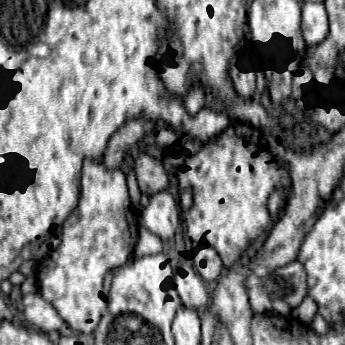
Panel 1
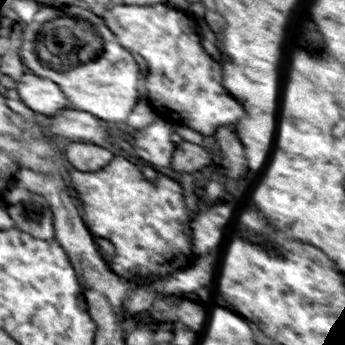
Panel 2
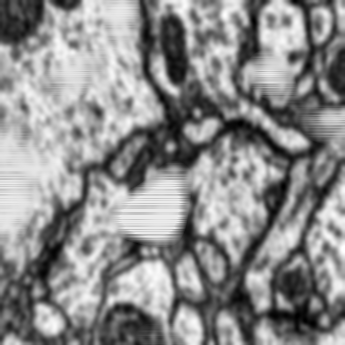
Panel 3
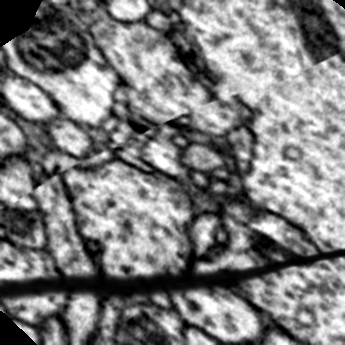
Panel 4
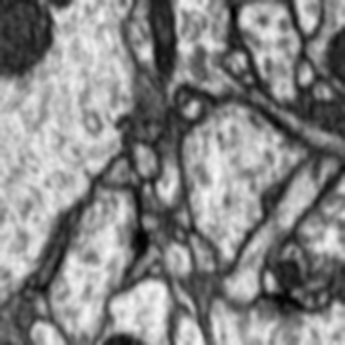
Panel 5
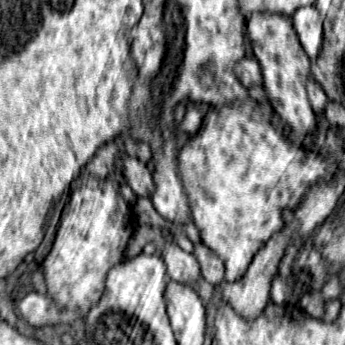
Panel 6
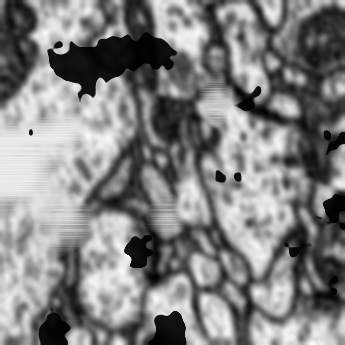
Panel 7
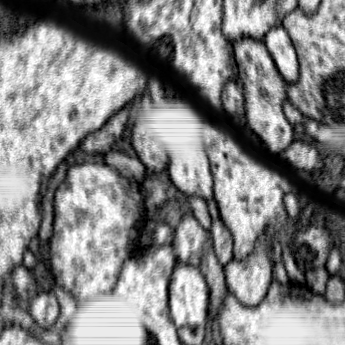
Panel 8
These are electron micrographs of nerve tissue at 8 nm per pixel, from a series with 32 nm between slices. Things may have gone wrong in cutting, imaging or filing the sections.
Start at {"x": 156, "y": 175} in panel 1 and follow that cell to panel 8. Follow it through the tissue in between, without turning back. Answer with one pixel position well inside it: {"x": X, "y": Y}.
{"x": 151, "y": 150}

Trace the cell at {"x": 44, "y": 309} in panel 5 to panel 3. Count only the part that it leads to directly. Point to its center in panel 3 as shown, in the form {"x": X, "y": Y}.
{"x": 39, "y": 290}

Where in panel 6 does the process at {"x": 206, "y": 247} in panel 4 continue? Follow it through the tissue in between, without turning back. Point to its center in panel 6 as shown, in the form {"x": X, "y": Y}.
{"x": 191, "y": 123}

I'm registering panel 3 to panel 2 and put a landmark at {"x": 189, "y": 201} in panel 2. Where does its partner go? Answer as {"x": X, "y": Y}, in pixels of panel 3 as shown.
{"x": 193, "y": 157}

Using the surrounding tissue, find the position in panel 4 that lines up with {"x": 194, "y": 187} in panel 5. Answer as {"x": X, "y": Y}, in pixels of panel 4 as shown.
{"x": 144, "y": 180}

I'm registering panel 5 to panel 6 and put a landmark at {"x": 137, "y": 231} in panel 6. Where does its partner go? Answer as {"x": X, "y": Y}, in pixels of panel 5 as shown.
{"x": 143, "y": 250}

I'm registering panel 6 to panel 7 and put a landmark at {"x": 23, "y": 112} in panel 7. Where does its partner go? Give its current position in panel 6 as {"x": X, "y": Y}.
{"x": 21, "y": 78}

